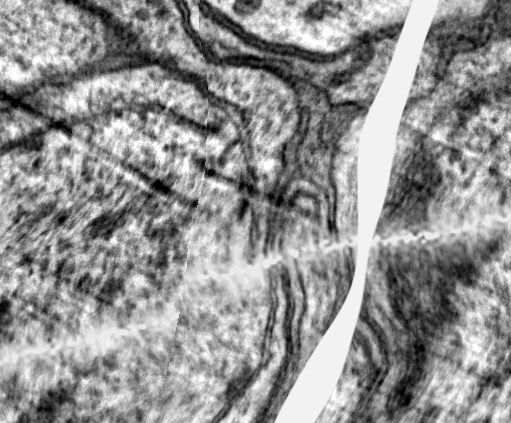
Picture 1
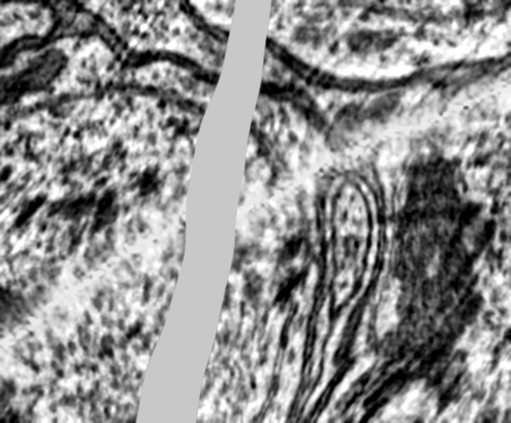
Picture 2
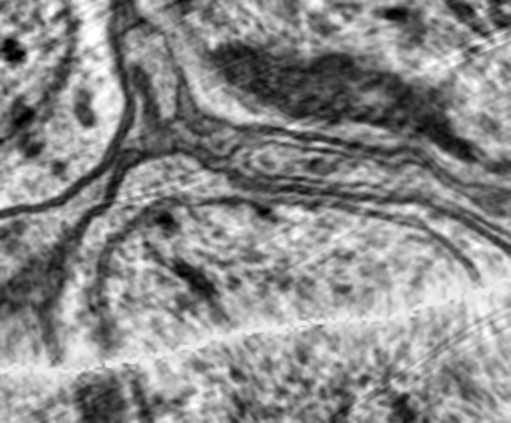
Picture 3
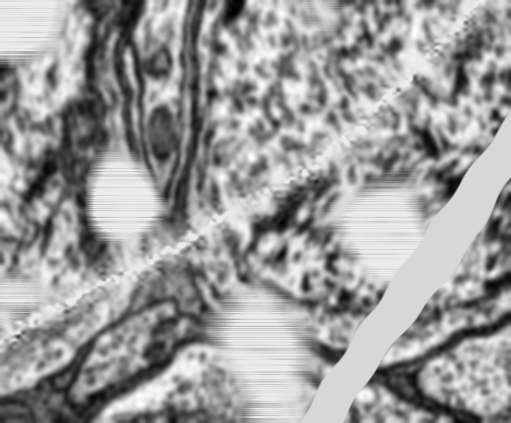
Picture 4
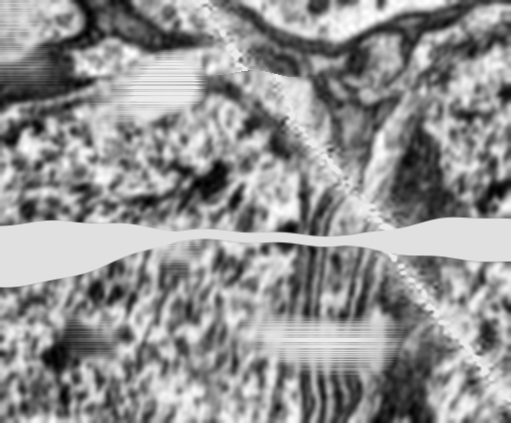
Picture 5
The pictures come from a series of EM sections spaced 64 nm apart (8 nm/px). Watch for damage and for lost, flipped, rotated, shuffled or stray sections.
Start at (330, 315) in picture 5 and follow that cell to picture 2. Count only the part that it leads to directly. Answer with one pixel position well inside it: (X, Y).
(351, 228)

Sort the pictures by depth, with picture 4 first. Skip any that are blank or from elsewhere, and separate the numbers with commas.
4, 1, 3, 5, 2

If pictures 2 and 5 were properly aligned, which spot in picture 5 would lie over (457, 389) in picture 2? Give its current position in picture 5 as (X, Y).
(434, 422)

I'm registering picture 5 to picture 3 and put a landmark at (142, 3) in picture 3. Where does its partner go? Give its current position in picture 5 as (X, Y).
(435, 38)

